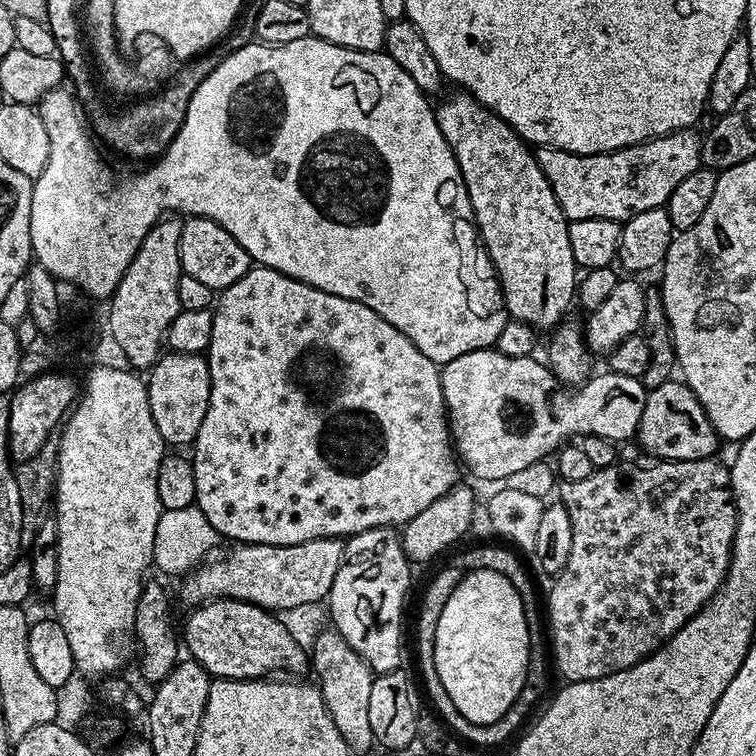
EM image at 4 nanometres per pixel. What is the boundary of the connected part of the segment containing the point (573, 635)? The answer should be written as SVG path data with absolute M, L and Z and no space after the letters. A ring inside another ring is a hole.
M719 459L706 460L661 460L648 462L645 468L636 464L617 462L608 468L597 468L590 478L582 478L582 482L563 481L559 486L559 503L566 506L570 514L570 527L574 529L574 539L570 542L570 558L566 558L566 566L555 573L552 589L546 592L546 628L550 633L550 656L554 668L561 672L568 682L577 680L597 680L606 678L615 672L633 668L640 660L652 655L660 645L664 644L690 617L696 615L701 608L711 601L720 591L728 574L728 564L732 560L732 543L736 537L736 503L732 500L732 478L727 467L719 464Z

